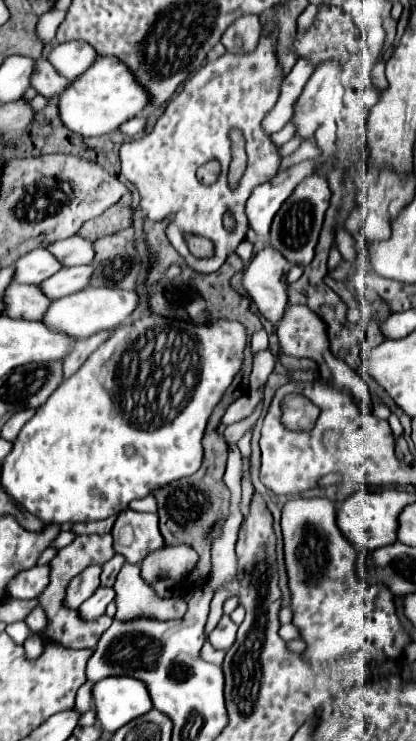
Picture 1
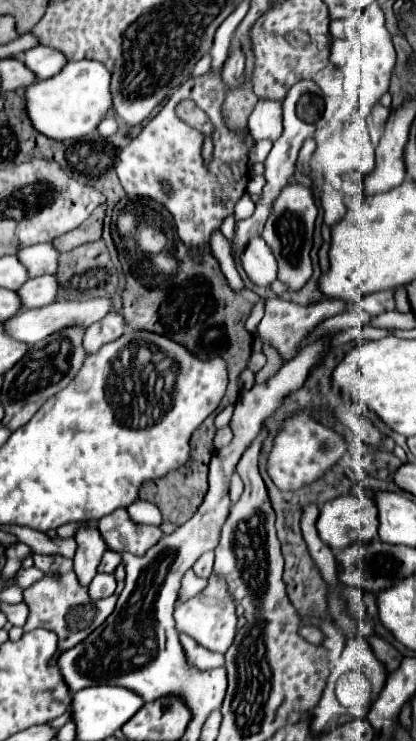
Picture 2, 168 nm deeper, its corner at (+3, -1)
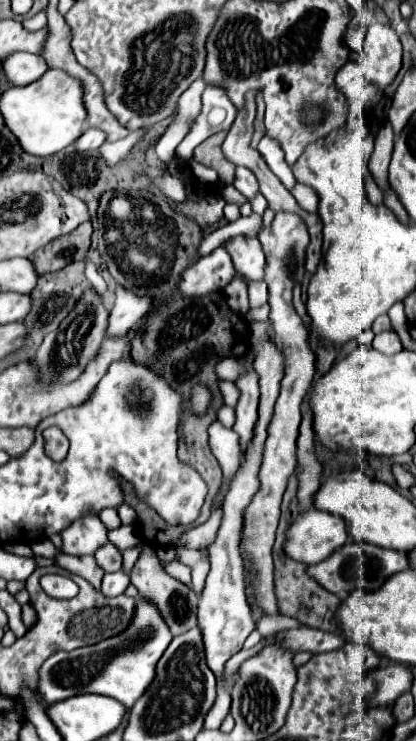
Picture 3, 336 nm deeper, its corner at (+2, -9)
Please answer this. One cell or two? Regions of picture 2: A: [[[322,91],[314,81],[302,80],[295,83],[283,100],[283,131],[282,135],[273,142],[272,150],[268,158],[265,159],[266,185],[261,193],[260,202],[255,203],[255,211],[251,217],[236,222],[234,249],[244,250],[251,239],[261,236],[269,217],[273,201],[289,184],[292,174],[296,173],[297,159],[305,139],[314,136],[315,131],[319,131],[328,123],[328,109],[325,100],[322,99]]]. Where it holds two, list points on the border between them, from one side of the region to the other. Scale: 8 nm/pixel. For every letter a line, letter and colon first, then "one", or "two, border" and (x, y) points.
A: one

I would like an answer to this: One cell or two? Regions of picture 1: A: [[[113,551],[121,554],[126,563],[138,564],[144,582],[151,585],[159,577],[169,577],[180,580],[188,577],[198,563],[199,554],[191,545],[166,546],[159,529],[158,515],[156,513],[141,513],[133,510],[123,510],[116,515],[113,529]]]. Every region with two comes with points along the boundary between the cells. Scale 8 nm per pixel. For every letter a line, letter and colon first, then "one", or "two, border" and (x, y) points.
A: two, border (165, 545), (149, 553), (140, 564)

